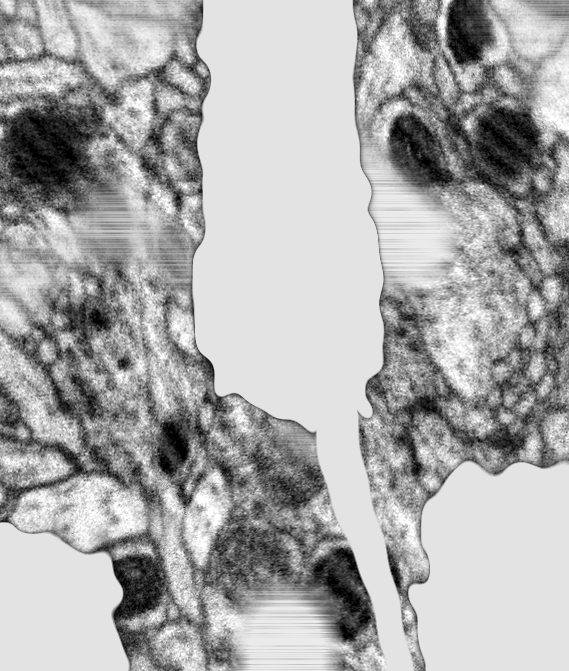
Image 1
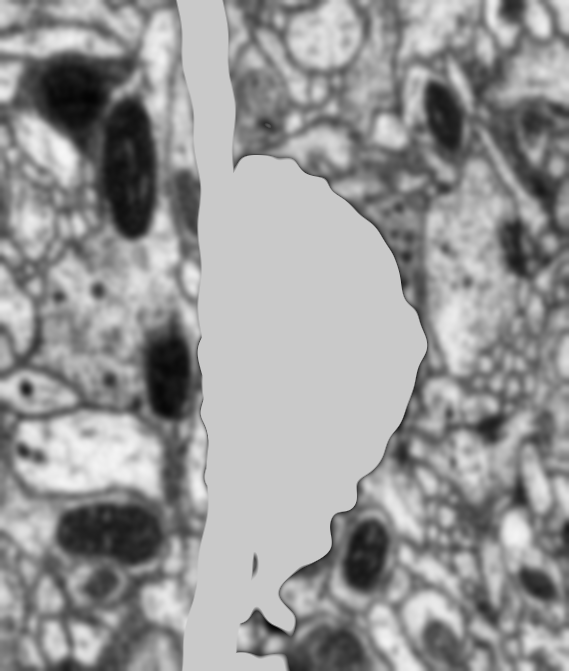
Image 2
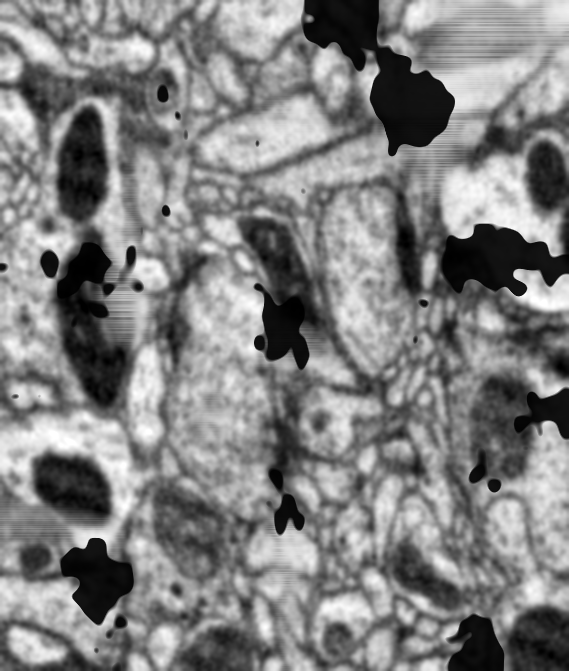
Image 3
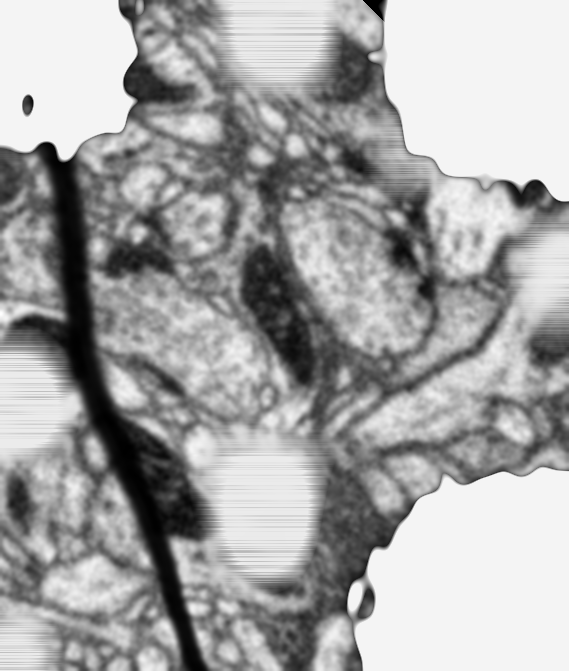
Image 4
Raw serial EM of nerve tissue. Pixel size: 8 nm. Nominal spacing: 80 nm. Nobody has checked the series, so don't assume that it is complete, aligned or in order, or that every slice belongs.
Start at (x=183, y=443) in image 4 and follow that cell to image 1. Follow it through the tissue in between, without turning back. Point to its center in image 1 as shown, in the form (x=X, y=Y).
(x=182, y=326)

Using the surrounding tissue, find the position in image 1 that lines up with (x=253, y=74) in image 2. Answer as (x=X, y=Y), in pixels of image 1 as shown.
(x=188, y=124)

